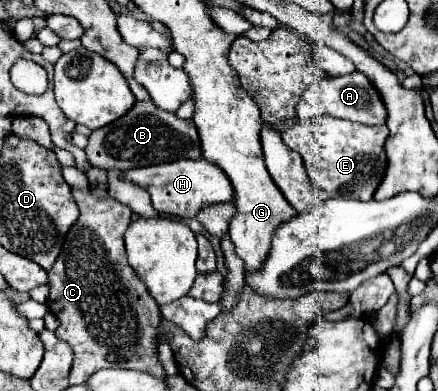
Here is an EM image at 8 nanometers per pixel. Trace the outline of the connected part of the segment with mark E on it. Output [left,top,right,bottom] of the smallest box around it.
[281,115,387,201]

